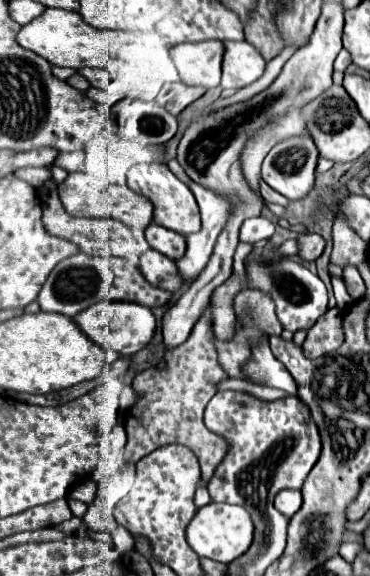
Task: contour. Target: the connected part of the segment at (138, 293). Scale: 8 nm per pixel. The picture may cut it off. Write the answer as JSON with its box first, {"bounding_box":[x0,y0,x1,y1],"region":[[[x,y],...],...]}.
{"bounding_box":[38,253,174,317],"region":[[[76,253],[76,255],[62,259],[52,269],[52,273],[48,275],[48,281],[44,283],[44,287],[40,291],[38,303],[40,303],[42,311],[54,311],[54,313],[62,313],[66,317],[74,317],[76,313],[88,309],[90,305],[94,305],[98,301],[130,301],[130,303],[138,303],[138,305],[154,309],[154,307],[166,305],[172,297],[174,297],[172,291],[150,285],[142,277],[138,267],[130,265],[128,261],[116,259],[116,275],[114,275],[110,259]]]}

